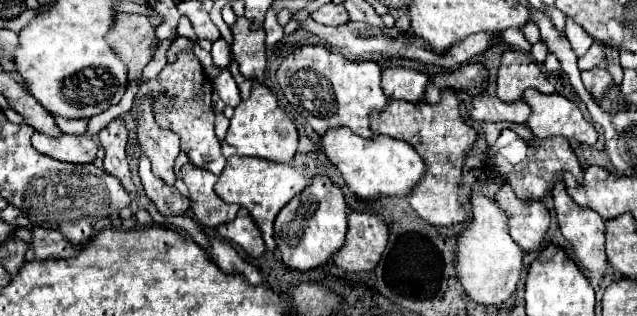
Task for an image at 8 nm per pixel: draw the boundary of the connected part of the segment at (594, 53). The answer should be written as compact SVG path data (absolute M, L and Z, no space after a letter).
M594 40L594 44L592 44L590 50L588 50L588 54L582 56L582 58L578 58L580 70L590 70L590 68L594 68L600 60L604 60L604 56L606 56L608 50L612 50L612 48L608 48L608 44L604 44L604 42L600 42L600 40Z

